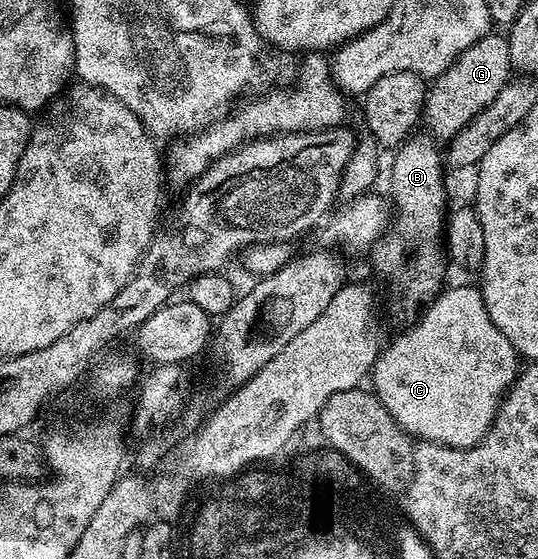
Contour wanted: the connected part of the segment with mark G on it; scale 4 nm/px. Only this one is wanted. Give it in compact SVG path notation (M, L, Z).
M490 32L483 36L472 47L468 47L456 60L456 96L425 97L424 124L432 128L431 133L443 142L451 141L470 121L482 110L494 102L494 98L501 93L512 76L512 58L509 52L508 39L505 35Z

